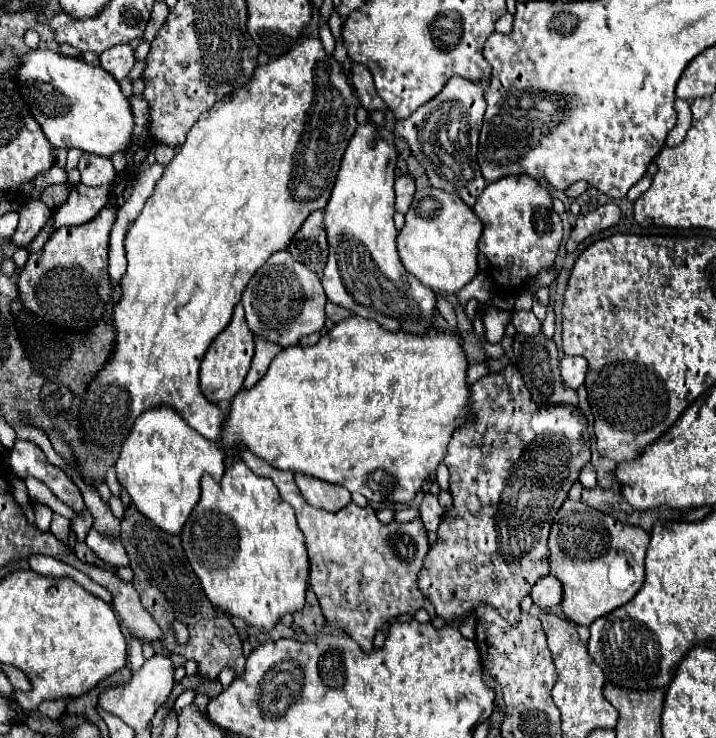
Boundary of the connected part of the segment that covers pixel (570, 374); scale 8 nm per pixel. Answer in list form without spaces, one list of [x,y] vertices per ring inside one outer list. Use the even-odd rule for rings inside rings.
[[[562,357],[560,371],[562,371],[564,383],[572,389],[578,389],[586,379],[588,361],[584,357]]]

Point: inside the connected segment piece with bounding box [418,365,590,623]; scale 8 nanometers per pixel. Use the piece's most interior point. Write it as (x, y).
(524, 456)

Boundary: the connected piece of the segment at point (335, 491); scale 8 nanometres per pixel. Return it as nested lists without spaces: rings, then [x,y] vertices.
[[[294,473],[296,485],[306,499],[308,505],[324,509],[324,511],[340,511],[350,503],[350,493],[344,487],[328,485],[316,477],[308,477],[304,473]]]

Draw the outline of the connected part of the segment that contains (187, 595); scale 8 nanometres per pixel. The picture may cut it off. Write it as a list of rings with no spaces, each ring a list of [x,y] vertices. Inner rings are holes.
[[[122,489],[120,499],[124,503],[124,517],[122,517],[122,545],[128,549],[130,557],[130,567],[134,569],[134,581],[132,585],[140,593],[142,607],[152,615],[152,619],[162,627],[166,633],[164,637],[164,647],[170,649],[172,653],[180,653],[186,659],[194,659],[198,663],[198,673],[216,679],[218,673],[222,671],[224,665],[230,665],[236,675],[242,673],[244,669],[244,651],[242,651],[242,641],[232,627],[228,615],[214,607],[210,599],[206,597],[200,581],[196,579],[196,573],[192,571],[180,537],[164,533],[158,525],[152,525],[134,505],[128,493]],[[172,621],[180,621],[188,627],[190,639],[186,645],[180,645],[176,641],[176,635],[172,631]]]

